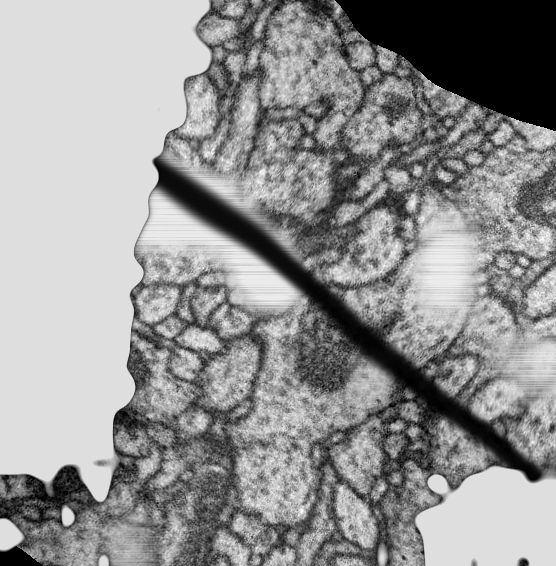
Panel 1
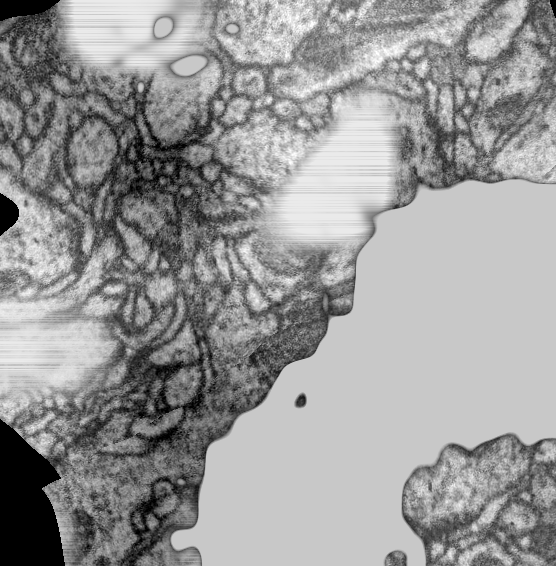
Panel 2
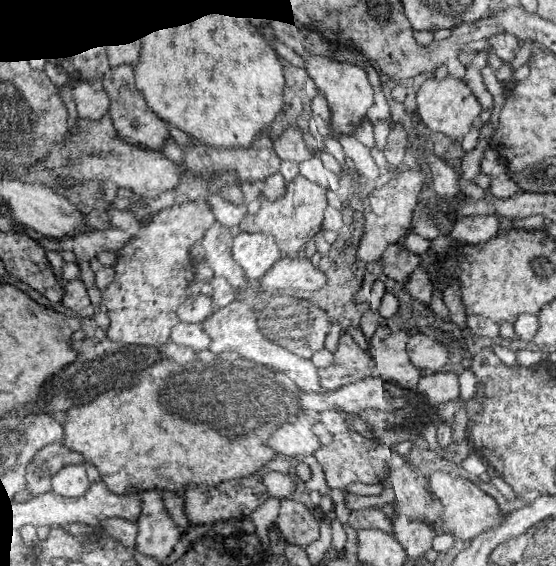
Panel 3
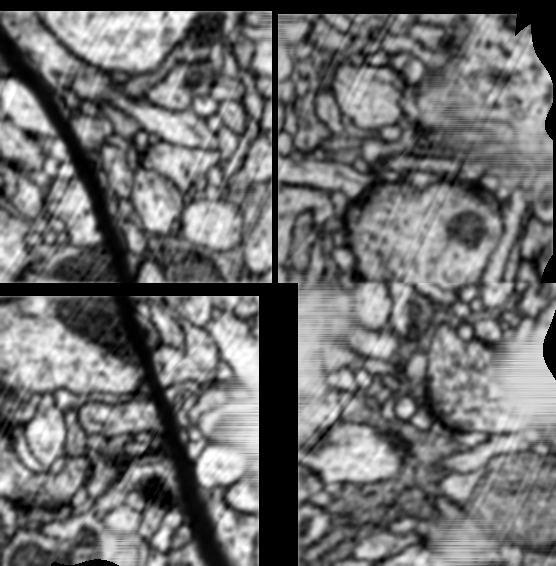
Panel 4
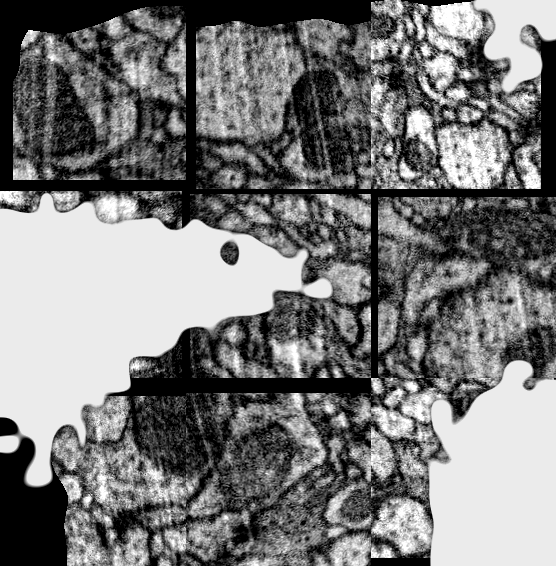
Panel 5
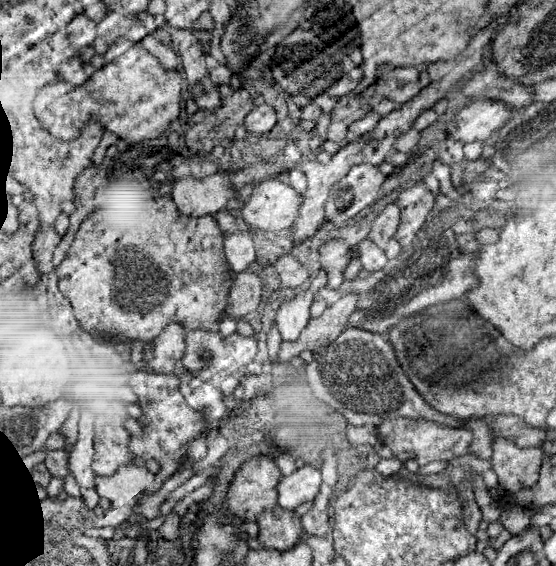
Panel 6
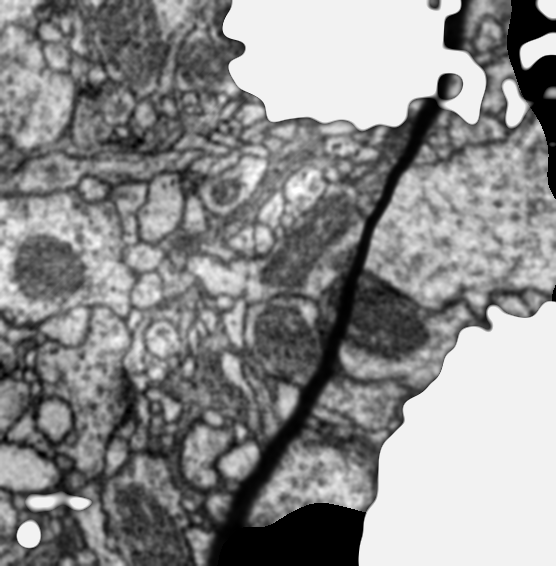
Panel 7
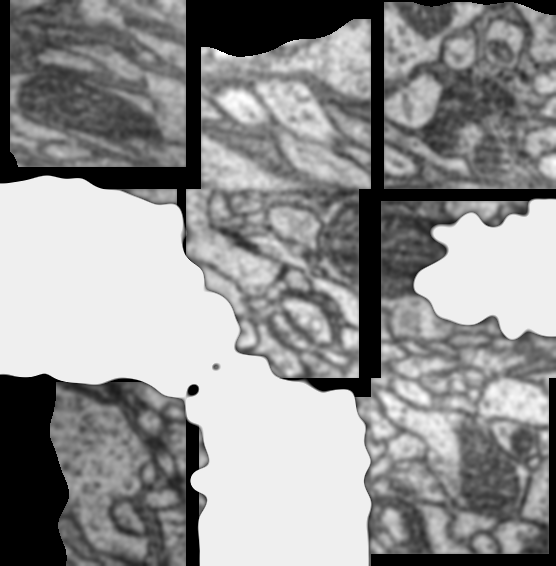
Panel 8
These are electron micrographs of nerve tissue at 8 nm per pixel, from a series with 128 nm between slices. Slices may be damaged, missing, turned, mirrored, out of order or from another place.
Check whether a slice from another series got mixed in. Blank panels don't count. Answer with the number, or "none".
8

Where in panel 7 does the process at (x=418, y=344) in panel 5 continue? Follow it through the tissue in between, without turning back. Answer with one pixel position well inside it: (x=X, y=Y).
(x=129, y=198)

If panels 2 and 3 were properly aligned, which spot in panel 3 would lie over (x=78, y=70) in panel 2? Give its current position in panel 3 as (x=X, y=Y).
(x=424, y=40)

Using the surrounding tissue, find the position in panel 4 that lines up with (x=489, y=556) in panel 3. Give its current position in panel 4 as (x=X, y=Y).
(x=418, y=493)

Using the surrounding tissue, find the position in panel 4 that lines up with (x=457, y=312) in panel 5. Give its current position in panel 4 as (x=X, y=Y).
(x=367, y=203)

